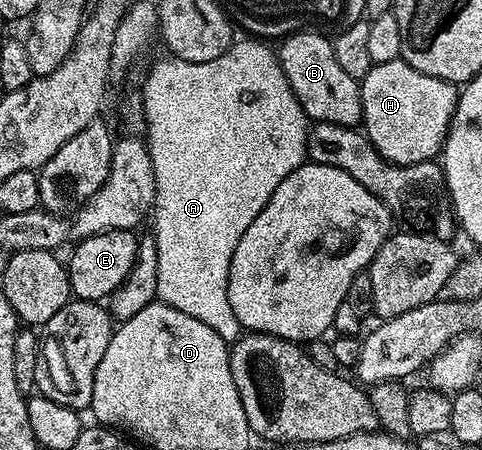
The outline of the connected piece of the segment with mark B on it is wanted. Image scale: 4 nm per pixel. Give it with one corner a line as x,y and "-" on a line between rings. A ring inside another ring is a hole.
295,33
283,41
283,46
278,46
279,62
285,71
285,79
289,79
289,87
293,87
293,95
301,103
312,122
324,121
338,125
358,126
363,119
361,95
359,94
360,82
354,81
344,69
337,64
337,55
333,55
333,41
330,36
322,37
319,33

